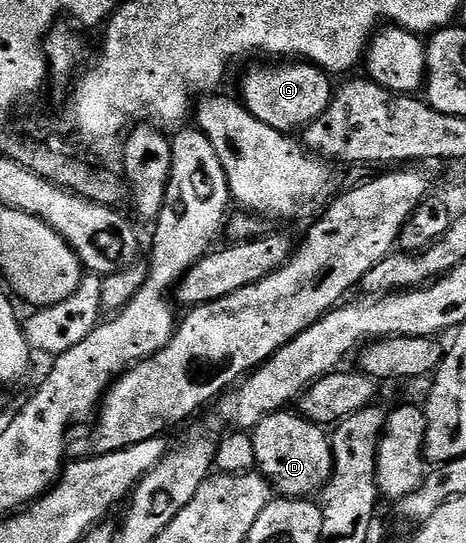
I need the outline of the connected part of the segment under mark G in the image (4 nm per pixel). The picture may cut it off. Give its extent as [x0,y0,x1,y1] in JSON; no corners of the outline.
[241,60,332,132]

